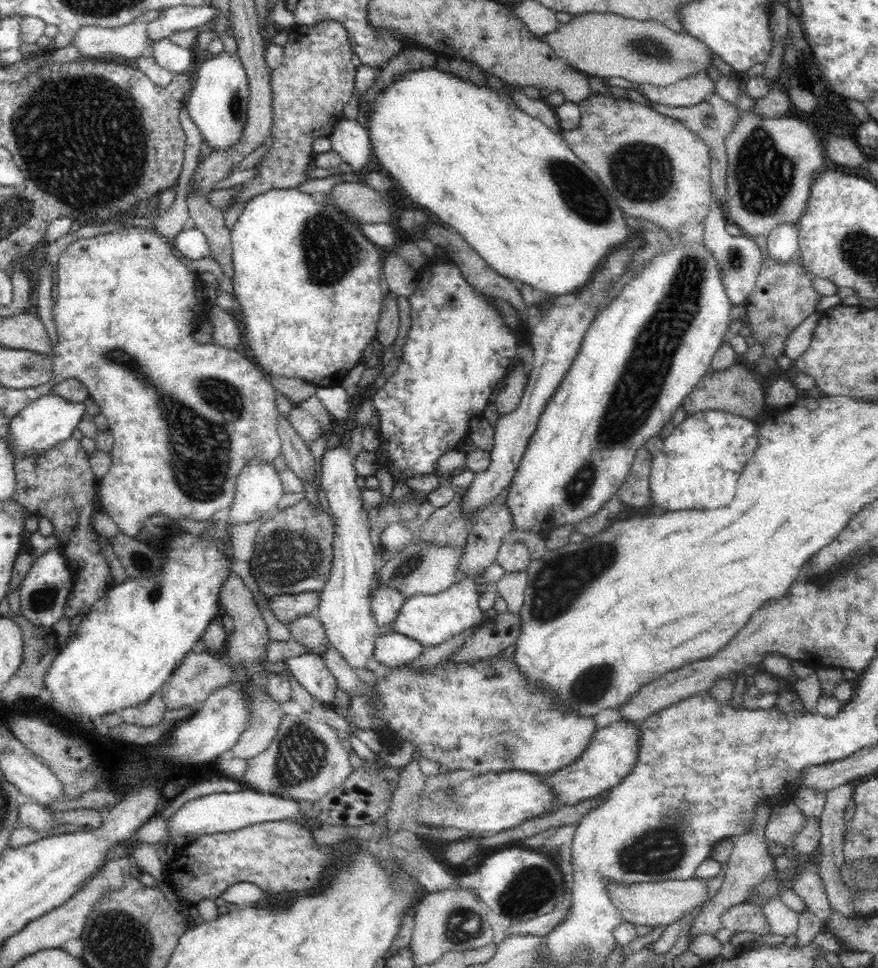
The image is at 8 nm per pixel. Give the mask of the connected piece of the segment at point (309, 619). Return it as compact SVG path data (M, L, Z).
M306 614L289 624L289 631L310 654L317 654L317 648L327 642L323 624L316 614Z

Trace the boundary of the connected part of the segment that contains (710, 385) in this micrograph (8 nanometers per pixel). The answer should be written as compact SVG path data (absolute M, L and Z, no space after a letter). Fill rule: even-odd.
M742 364L730 366L721 371L711 371L701 378L681 406L687 418L693 416L693 413L704 412L705 409L719 409L722 412L738 414L756 423L757 416L764 410L762 383L760 379L756 379L756 373Z

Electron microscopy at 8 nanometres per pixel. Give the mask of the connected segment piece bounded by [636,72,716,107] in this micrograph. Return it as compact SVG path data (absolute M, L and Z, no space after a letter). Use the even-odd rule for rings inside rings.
M693 73L684 76L684 80L676 80L675 84L656 87L655 85L636 85L652 104L658 103L669 107L690 107L704 102L715 92L715 80L710 80L708 74Z

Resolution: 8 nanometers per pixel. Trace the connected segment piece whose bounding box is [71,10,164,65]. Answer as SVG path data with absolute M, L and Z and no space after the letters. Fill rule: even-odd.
M150 10L140 14L132 24L118 28L82 27L71 40L71 44L76 47L79 57L91 57L92 60L106 60L109 56L115 56L119 60L112 62L125 62L134 65L137 58L155 58L152 51L153 40L148 37L146 26L152 22L164 10Z

